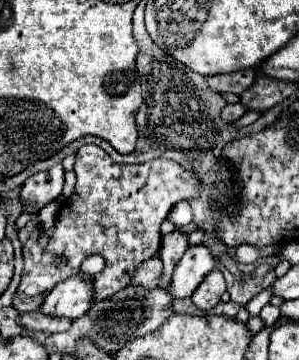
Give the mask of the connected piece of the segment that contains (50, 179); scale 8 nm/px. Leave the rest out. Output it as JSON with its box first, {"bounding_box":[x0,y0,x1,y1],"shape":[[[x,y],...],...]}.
{"bounding_box":[19,165,63,211],"shape":[[[55,165],[49,171],[35,173],[25,181],[19,193],[19,201],[23,211],[41,211],[47,203],[55,201],[63,189],[63,167]]]}

